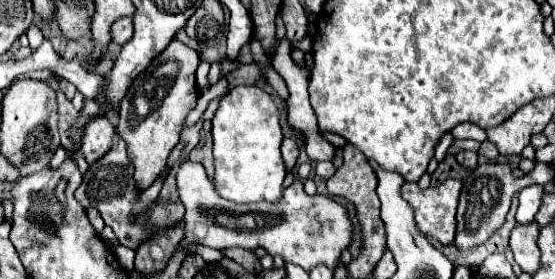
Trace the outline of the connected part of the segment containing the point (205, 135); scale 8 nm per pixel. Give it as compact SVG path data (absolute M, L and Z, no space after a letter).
M204 122L202 132L200 132L200 142L198 146L190 152L192 162L200 162L208 176L214 178L214 156L212 156L212 134L210 134L210 122Z

